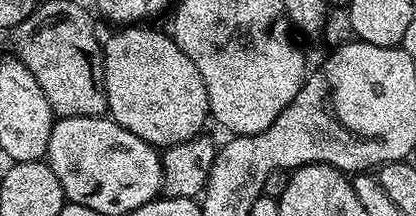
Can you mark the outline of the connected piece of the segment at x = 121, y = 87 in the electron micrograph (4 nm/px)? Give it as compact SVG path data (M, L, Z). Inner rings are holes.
M122 27L107 41L105 38L106 107L115 123L149 145L179 145L199 136L211 120L208 91L196 63L184 55L173 36L146 28L150 27Z

